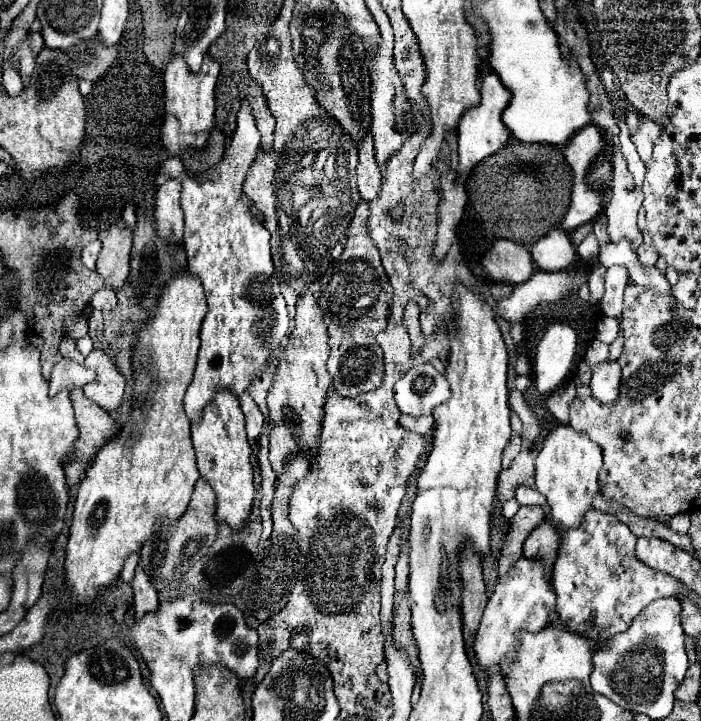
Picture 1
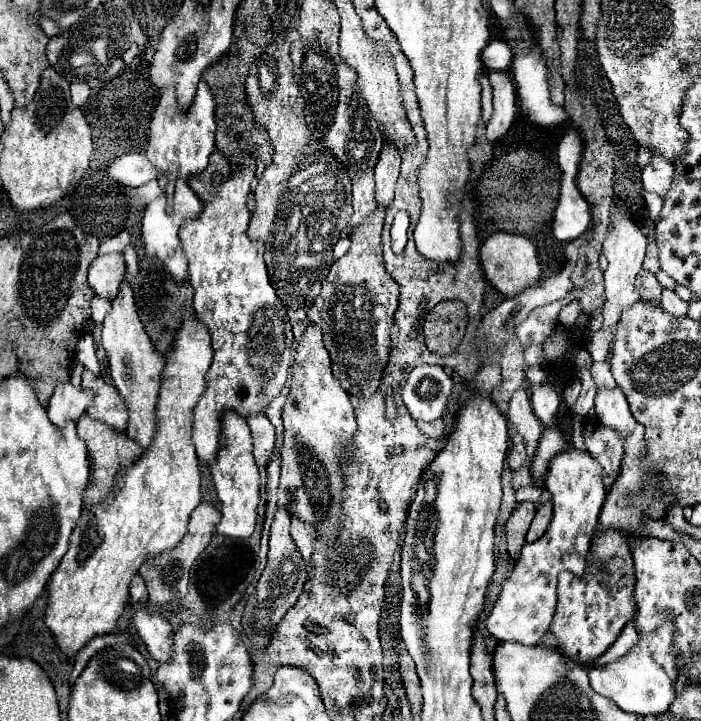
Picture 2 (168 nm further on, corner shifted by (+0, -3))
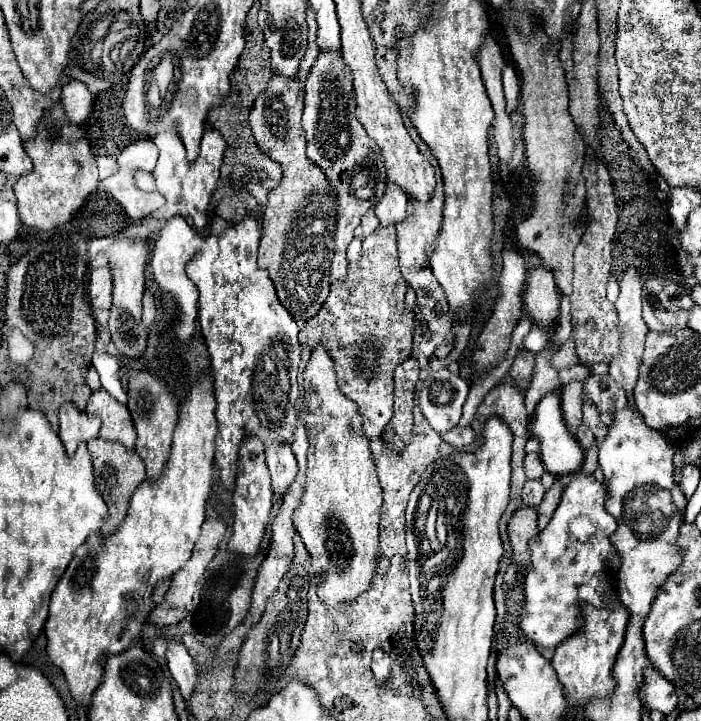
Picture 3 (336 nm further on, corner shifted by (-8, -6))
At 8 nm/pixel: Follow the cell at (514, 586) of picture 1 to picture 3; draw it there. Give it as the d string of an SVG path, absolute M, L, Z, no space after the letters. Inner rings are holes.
M576 472L568 486L564 488L562 500L548 522L548 526L530 542L532 550L532 568L524 580L524 606L518 616L520 632L534 642L538 648L554 648L566 636L570 636L580 626L580 610L576 610L578 602L586 600L592 606L614 606L616 598L616 574L620 568L620 558L610 542L610 536L616 530L616 520L606 510L608 502L608 486L606 482L598 482L592 474Z

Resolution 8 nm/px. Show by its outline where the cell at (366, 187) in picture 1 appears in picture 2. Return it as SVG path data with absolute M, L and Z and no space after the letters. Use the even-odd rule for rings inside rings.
M366 171L354 185L352 185L352 195L354 195L354 213L350 217L348 227L344 229L346 235L352 233L354 227L358 227L368 215L368 219L350 235L350 249L344 257L340 257L338 261L334 261L334 265L330 267L328 277L322 283L322 291L316 297L314 305L308 309L308 319L316 325L322 327L324 333L324 345L330 353L332 359L332 373L334 377L340 381L342 389L348 395L354 397L372 397L382 381L382 373L388 361L388 351L390 351L390 335L392 335L392 325L394 325L394 313L398 309L398 283L388 275L386 267L384 267L384 259L382 259L382 227L384 227L384 215L386 209L378 207L376 209L376 201L374 201L374 171Z

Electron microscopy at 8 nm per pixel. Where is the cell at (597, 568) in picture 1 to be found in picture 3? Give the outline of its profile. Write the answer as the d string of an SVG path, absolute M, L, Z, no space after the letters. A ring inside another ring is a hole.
M618 602L614 608L594 608L590 604L580 604L580 618L582 624L574 634L570 634L566 640L556 646L552 668L558 674L558 680L564 686L564 696L570 704L582 704L592 698L604 698L614 690L614 678L612 678L612 666L616 660L618 650L622 648L626 626L630 620L628 610Z

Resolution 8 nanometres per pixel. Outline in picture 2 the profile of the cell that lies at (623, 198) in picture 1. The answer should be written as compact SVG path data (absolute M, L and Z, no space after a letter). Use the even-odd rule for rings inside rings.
M612 211L610 219L612 219L610 231L608 231L608 237L606 237L604 249L602 249L608 259L608 269L604 271L606 303L602 309L602 317L604 317L602 329L606 329L606 331L612 331L616 327L616 323L620 321L622 311L626 307L632 307L640 299L640 295L636 295L636 289L634 289L634 279L642 271L642 259L644 259L646 243L648 243L648 239L642 235L638 225L632 223L632 219L628 219L628 215L620 215L618 211Z

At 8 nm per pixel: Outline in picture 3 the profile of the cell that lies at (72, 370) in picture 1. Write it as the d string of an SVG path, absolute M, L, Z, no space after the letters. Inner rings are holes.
M64 402L60 406L60 438L68 454L74 454L80 442L88 442L98 436L98 430L100 418L76 408L74 402Z

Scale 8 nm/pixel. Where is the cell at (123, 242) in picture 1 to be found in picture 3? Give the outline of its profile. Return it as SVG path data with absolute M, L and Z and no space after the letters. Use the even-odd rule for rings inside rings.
M108 268L92 270L88 298L92 302L92 308L110 308L112 306L112 274Z

